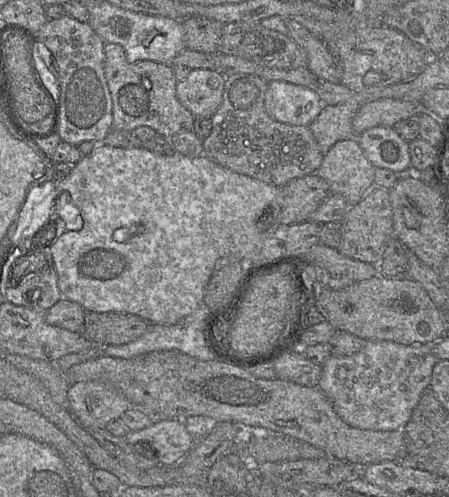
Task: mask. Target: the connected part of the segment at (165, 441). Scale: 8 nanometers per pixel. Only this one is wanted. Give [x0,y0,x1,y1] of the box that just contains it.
[125,419,195,465]

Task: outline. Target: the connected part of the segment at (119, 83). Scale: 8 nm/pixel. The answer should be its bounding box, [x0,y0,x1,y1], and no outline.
[104,43,194,138]

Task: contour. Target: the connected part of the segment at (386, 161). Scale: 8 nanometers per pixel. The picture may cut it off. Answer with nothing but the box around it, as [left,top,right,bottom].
[357,127,413,175]

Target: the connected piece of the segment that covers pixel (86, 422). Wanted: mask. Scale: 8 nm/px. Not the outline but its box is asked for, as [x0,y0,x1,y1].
[68,381,130,430]

